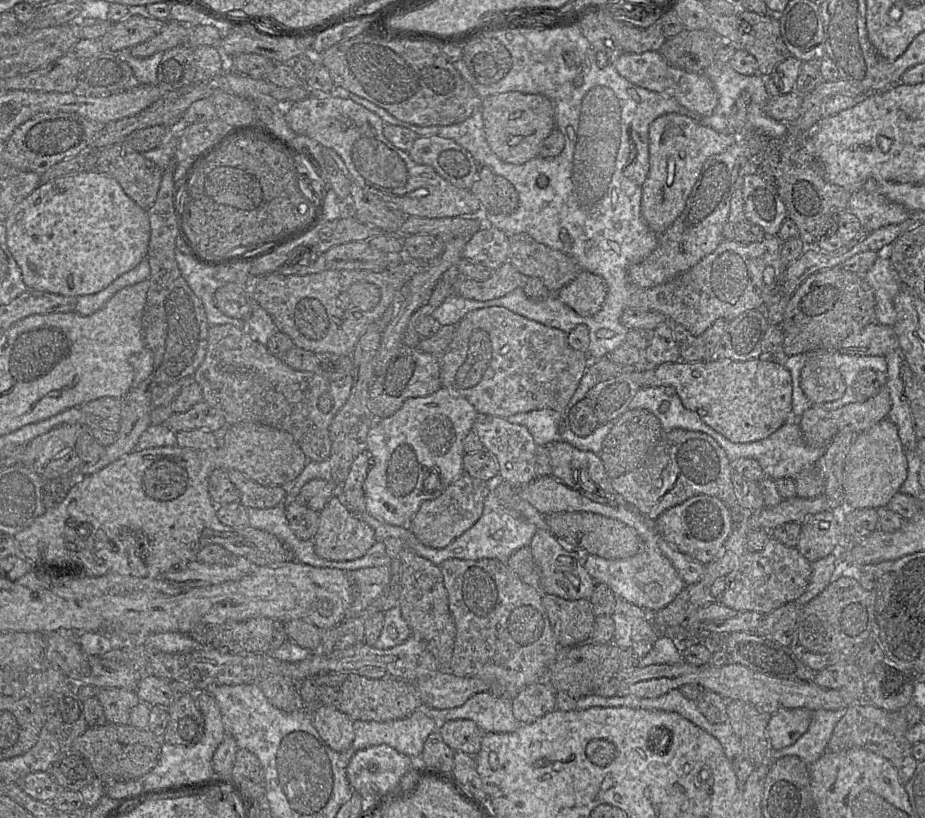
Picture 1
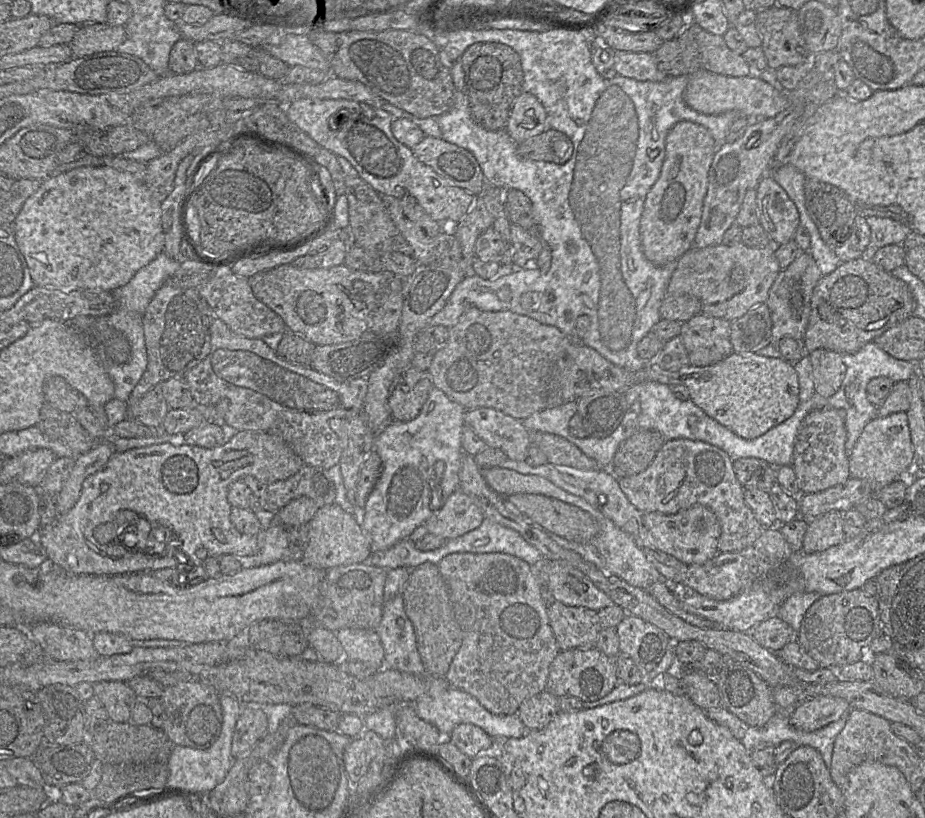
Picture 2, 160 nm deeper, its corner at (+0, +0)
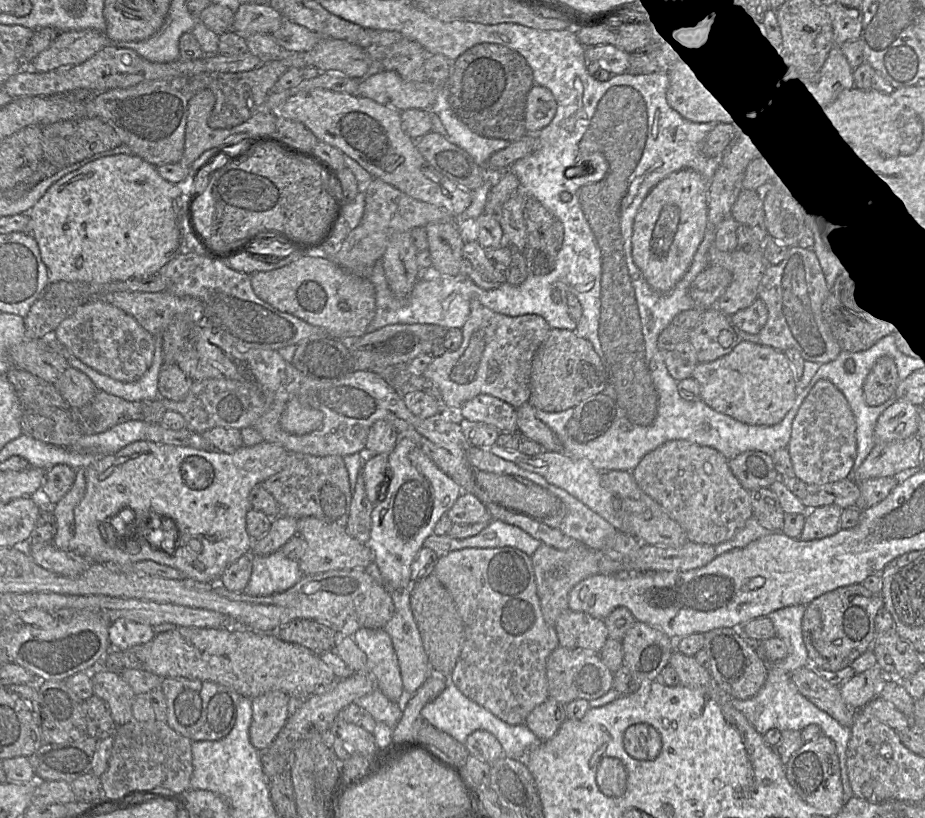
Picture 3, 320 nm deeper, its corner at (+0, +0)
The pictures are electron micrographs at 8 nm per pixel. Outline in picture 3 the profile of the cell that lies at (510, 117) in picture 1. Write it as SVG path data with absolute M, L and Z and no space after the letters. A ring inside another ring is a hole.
M533 85L527 95L525 127L528 133L538 133L554 118L557 102L552 92L539 85Z

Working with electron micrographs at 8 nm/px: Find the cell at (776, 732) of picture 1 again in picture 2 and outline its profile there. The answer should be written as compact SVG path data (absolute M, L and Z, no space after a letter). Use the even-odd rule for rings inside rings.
M817 696L793 708L790 723L799 730L812 732L848 715L850 710L849 703L843 698Z

